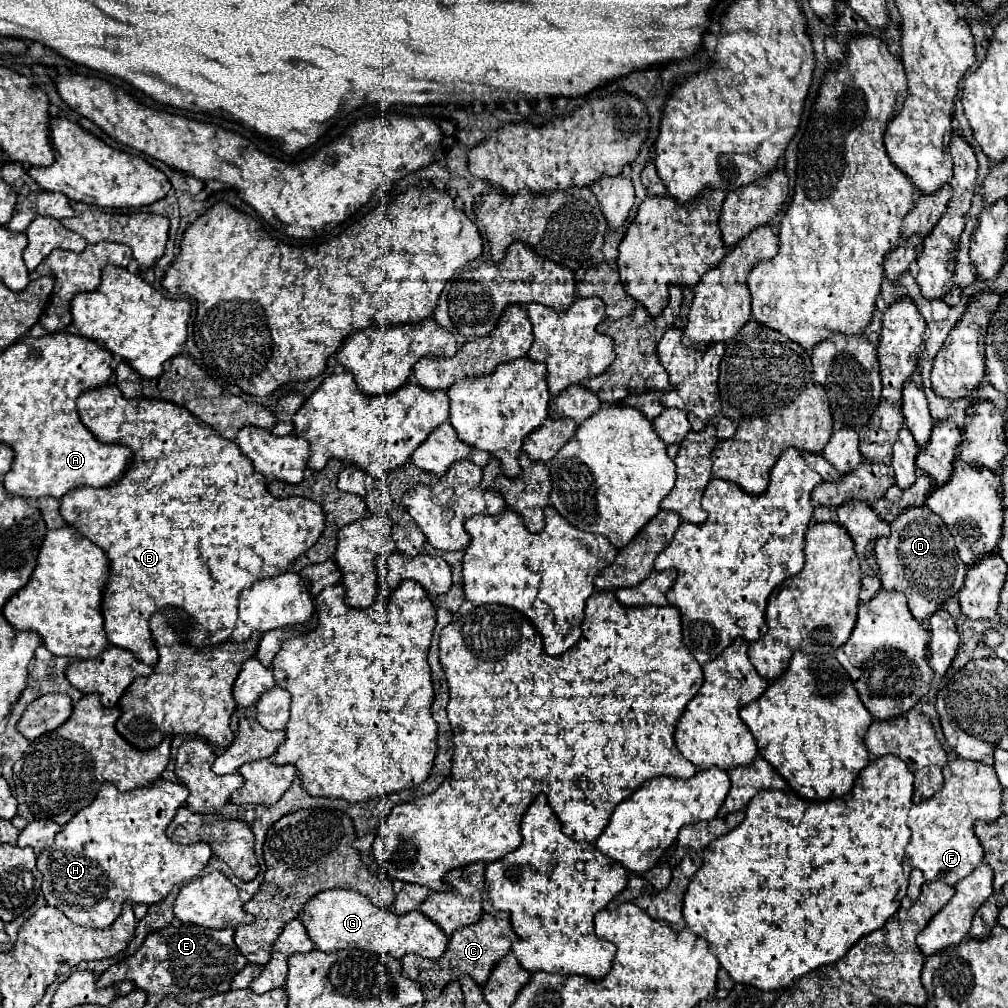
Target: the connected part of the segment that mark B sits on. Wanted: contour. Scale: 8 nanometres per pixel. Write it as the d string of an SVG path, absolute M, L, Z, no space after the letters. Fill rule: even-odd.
M104 384L100 388L90 388L86 392L82 392L78 396L78 412L82 418L82 424L94 432L94 436L102 442L108 444L124 444L130 446L134 452L134 466L130 466L128 474L124 474L124 478L112 486L104 488L93 488L90 486L80 486L70 490L68 494L64 494L60 498L60 514L62 518L74 526L82 536L86 536L88 540L92 540L94 544L98 544L106 556L110 558L110 580L108 586L104 590L104 600L102 600L102 614L104 614L104 632L110 640L110 644L118 646L118 648L126 648L130 652L136 654L136 658L140 658L144 664L148 666L156 666L158 662L158 650L150 638L150 628L148 628L148 620L156 610L162 610L166 606L178 606L182 608L190 618L192 624L196 628L188 628L188 632L184 632L186 640L192 646L210 646L210 644L220 644L224 640L230 640L232 630L234 630L234 622L236 622L236 614L238 614L238 596L244 588L252 586L252 582L278 574L278 570L286 570L304 550L308 550L324 532L326 528L326 516L324 510L318 502L312 502L308 498L302 496L288 496L288 498L274 498L268 492L268 484L266 478L254 470L252 462L248 462L248 458L244 458L244 454L240 454L240 448L236 446L236 442L222 438L214 428L210 428L208 424L204 424L202 420L198 420L194 414L190 414L184 406L166 402L166 400L150 400L150 398L124 398L122 392L114 386L114 384Z

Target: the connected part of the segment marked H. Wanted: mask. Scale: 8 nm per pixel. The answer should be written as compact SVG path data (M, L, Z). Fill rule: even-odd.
M156 780L150 786L120 792L114 784L104 782L98 796L90 806L80 810L60 834L56 834L54 846L38 856L38 868L42 870L42 894L50 906L62 908L62 912L74 922L90 928L106 928L120 914L124 902L142 902L146 906L158 904L176 884L190 882L208 864L212 850L204 842L176 844L168 840L168 812L176 812L188 798L188 788L178 782Z

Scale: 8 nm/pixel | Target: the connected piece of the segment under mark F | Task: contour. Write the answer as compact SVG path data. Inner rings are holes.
M954 758L944 766L944 786L934 796L912 804L908 814L908 826L912 838L906 846L906 856L912 868L922 870L926 880L940 880L956 884L968 876L982 860L984 850L974 836L974 822L994 822L1002 814L1002 786L992 766Z

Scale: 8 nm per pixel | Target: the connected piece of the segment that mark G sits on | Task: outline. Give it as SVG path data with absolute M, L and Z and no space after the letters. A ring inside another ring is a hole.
M326 890L312 898L302 914L300 922L306 926L316 948L324 952L342 950L342 948L362 948L380 954L388 954L394 958L402 958L412 952L422 958L436 960L444 954L448 946L448 936L440 926L436 926L422 912L412 910L408 914L394 914L390 910L382 910L374 906L366 896L356 894L354 890Z

